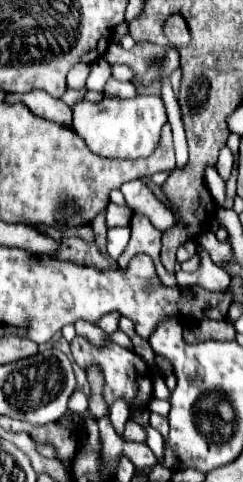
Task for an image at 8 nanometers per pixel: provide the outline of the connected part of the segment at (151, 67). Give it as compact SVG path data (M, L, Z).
M154 43L135 45L130 50L125 50L120 44L110 45L103 57L111 65L128 65L134 71L134 83L144 87L162 77L170 77L180 65L180 55L174 49Z

